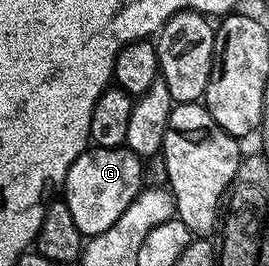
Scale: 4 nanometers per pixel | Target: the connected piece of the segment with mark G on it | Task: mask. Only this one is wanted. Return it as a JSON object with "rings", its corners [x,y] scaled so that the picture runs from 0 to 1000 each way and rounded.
{"rings":[[[357,553],[309,568],[271,605],[249,677],[227,707],[227,748],[249,763],[271,835],[309,891],[372,883],[480,786],[480,771],[535,714],[535,602],[450,553]]]}

